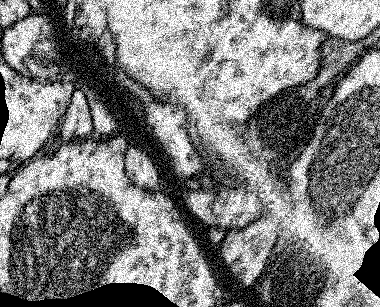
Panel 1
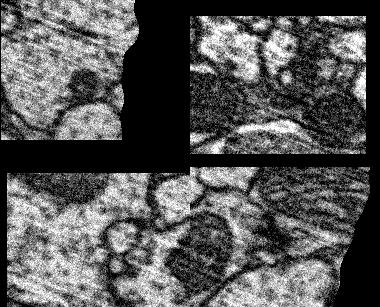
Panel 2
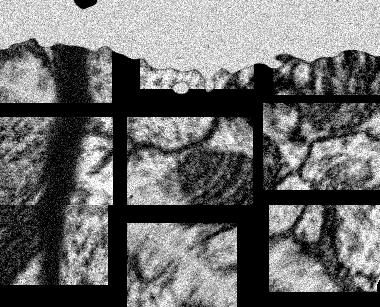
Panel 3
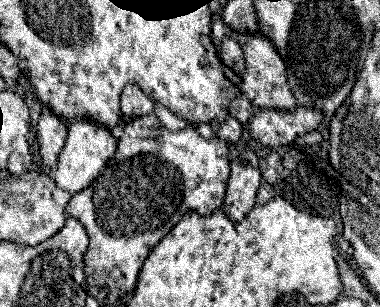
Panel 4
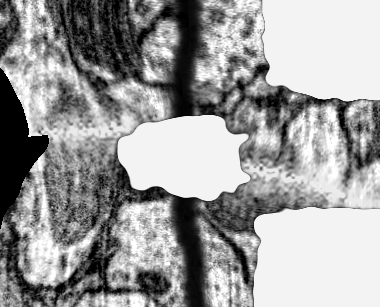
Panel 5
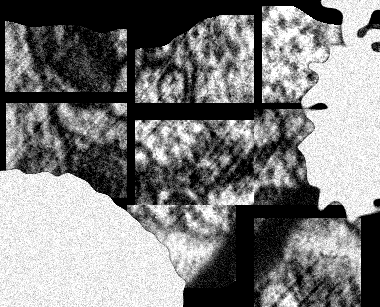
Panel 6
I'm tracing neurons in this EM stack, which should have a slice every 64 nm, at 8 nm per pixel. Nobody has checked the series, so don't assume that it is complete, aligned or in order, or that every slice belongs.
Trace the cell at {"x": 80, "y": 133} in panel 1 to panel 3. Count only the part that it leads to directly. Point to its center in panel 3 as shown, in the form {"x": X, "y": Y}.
{"x": 309, "y": 227}

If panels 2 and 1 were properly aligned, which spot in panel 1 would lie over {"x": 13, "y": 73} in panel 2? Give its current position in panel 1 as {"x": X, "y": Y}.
{"x": 261, "y": 87}

